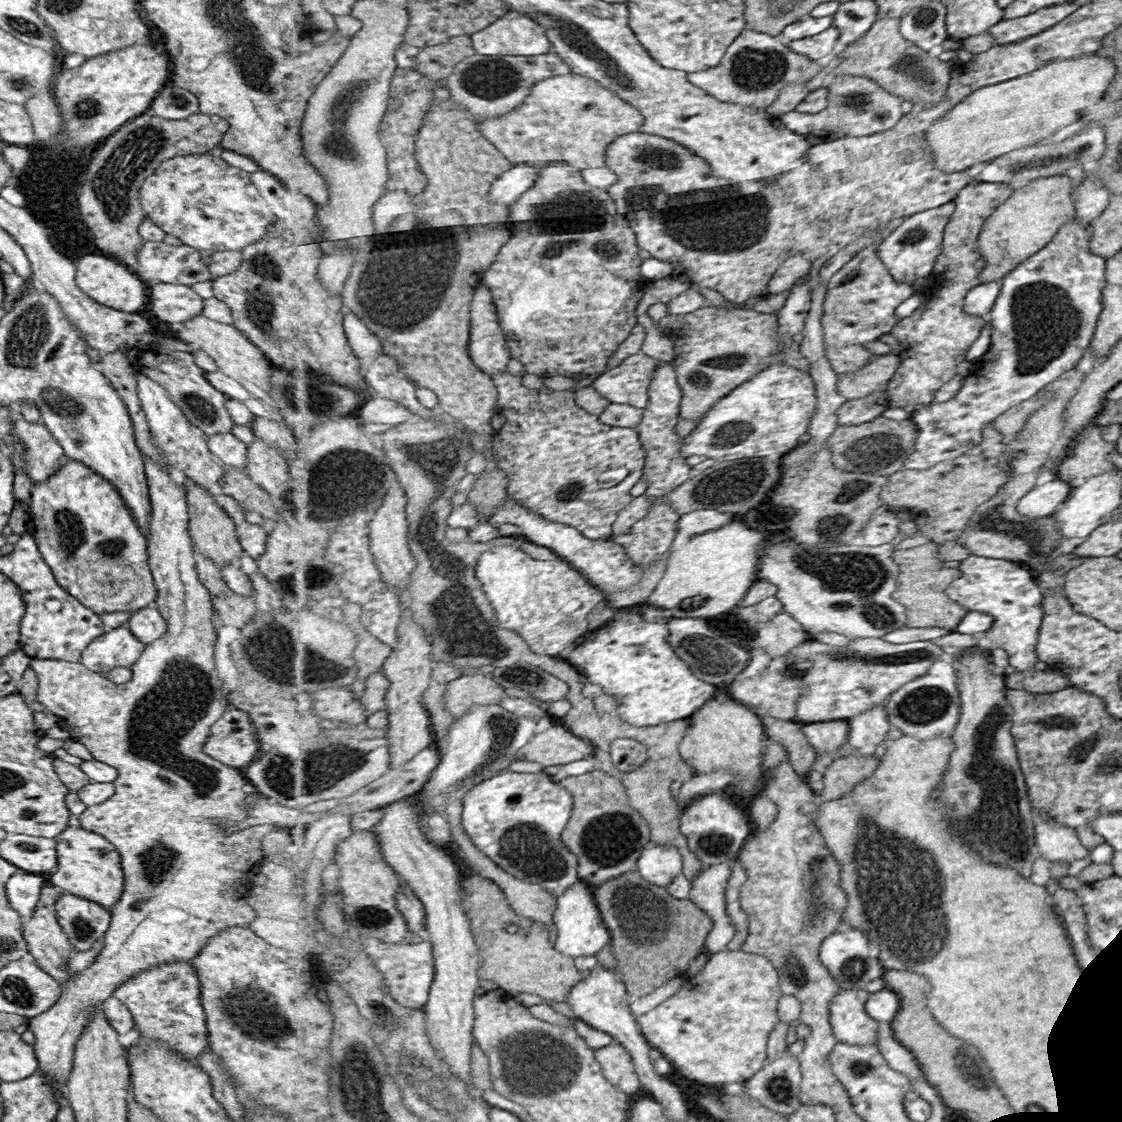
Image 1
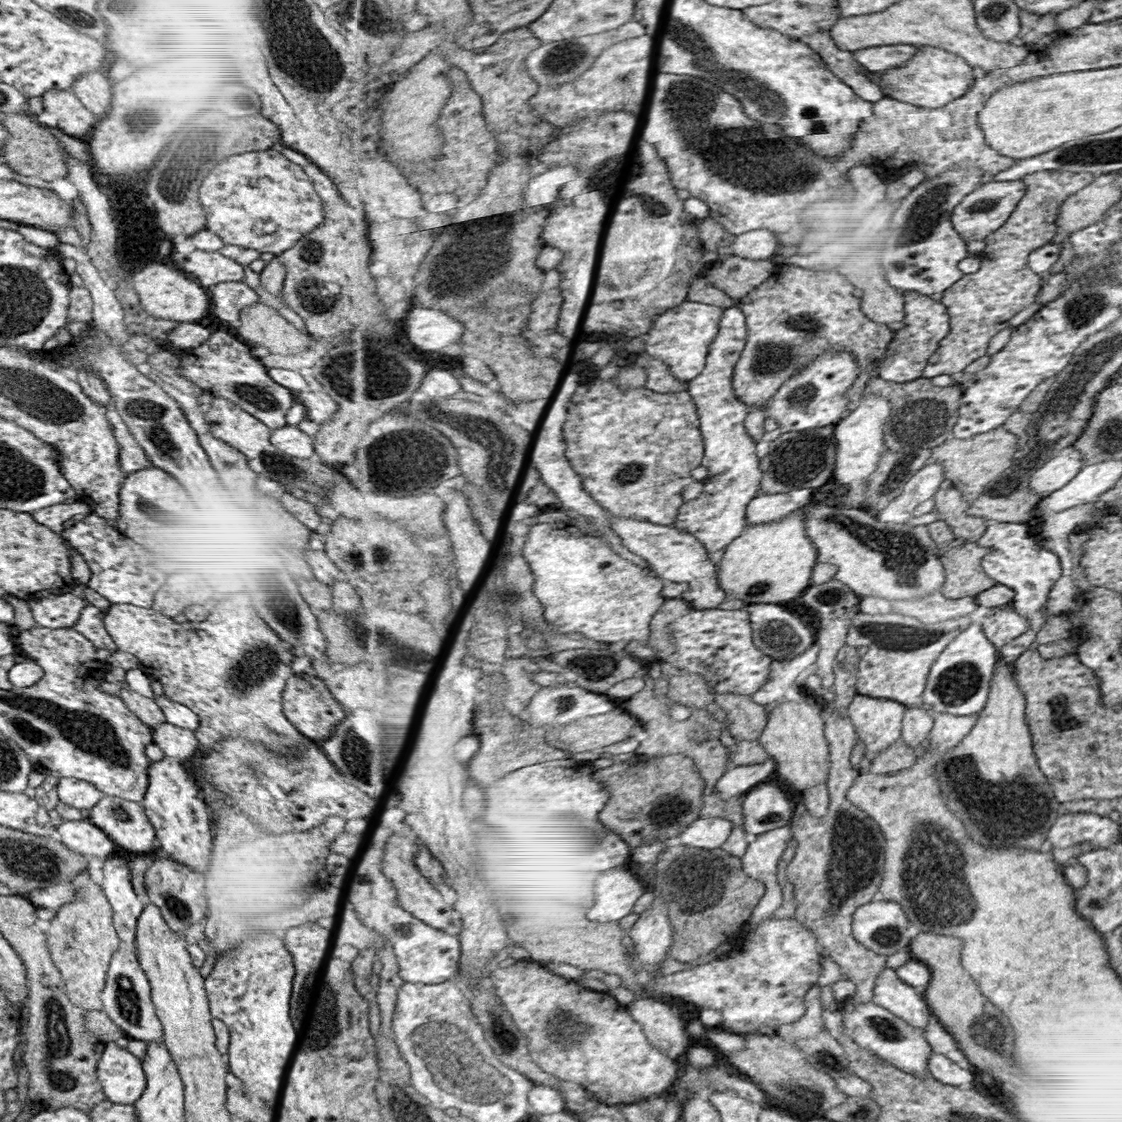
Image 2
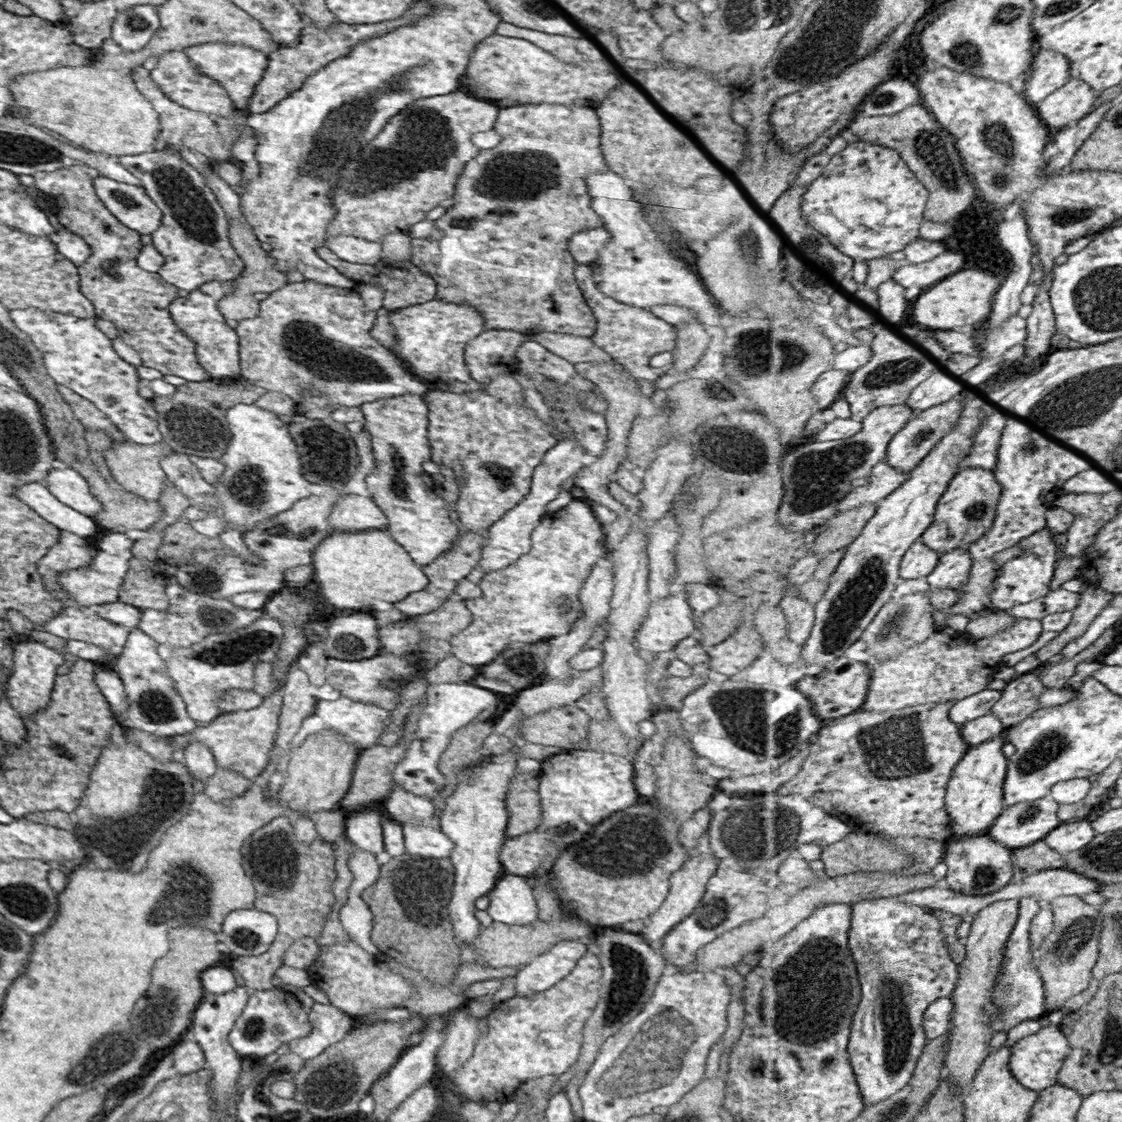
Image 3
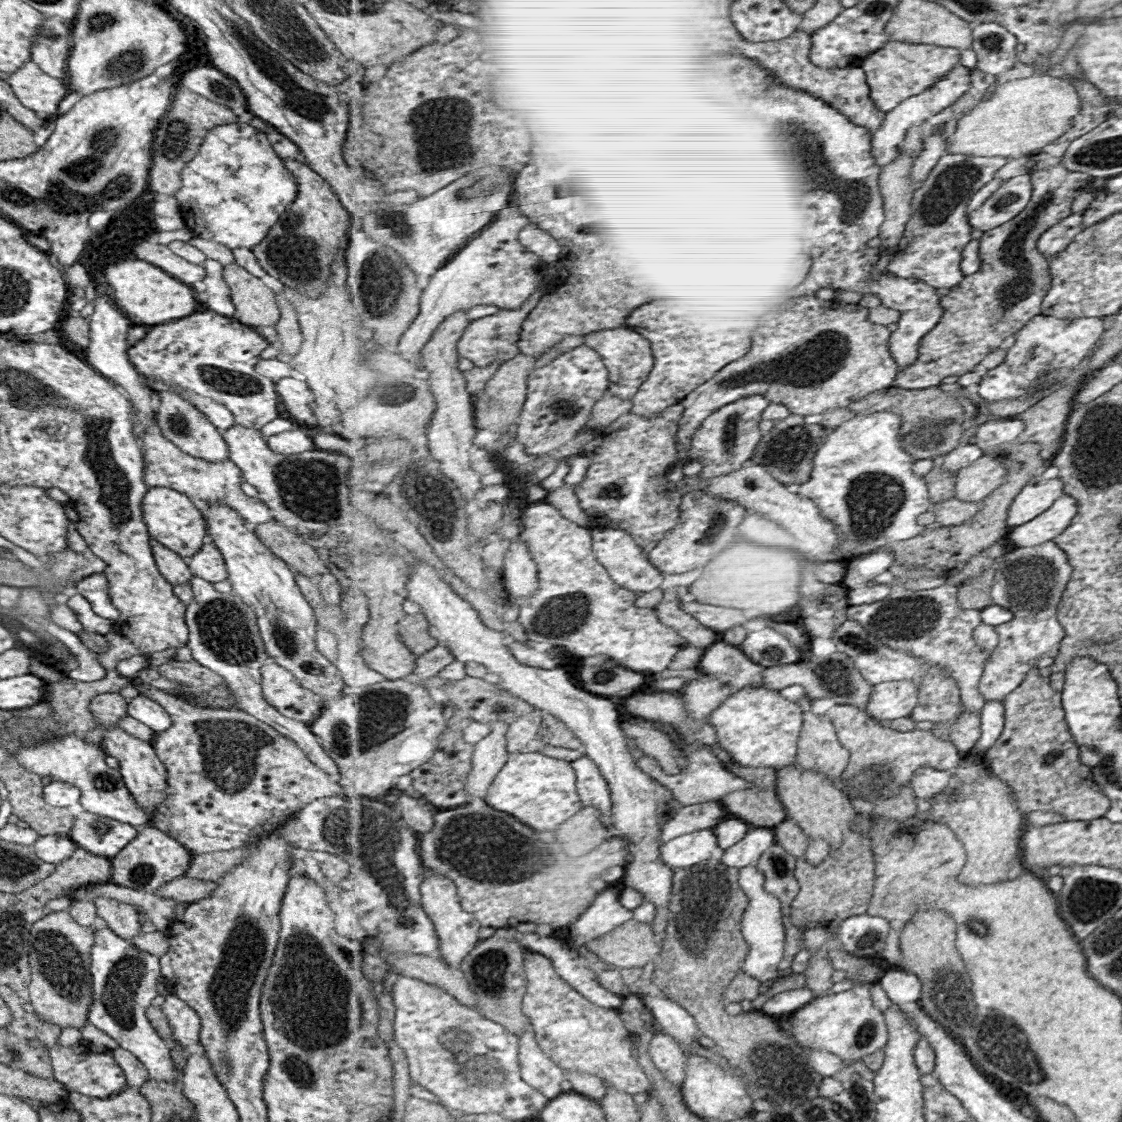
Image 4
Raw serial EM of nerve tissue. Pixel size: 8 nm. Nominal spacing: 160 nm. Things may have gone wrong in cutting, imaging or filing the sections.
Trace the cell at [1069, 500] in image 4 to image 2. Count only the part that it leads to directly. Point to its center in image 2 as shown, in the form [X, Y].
[1093, 482]

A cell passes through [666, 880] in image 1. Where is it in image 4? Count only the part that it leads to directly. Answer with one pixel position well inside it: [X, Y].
[685, 852]

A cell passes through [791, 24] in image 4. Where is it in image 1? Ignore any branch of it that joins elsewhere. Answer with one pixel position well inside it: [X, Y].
[688, 18]

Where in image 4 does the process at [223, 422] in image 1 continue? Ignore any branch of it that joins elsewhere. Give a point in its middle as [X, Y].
[206, 353]

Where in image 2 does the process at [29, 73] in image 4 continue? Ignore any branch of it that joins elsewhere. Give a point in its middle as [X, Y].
[73, 118]

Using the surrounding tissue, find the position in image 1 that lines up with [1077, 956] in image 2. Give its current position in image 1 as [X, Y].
[1050, 986]

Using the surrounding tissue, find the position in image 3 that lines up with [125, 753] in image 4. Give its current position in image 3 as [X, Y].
[1003, 744]

